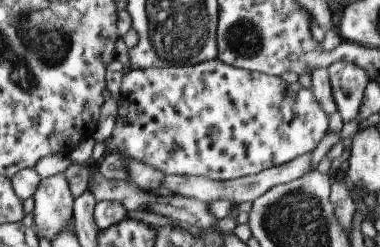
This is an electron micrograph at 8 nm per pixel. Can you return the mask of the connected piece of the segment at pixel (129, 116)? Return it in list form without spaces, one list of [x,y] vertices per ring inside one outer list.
[[[215,58],[194,65],[125,70],[118,90],[114,127],[110,137],[112,140],[111,147],[119,149],[124,155],[132,159],[154,166],[164,175],[191,175],[205,177],[214,181],[230,181],[257,174],[262,170],[289,162],[302,154],[311,153],[324,135],[327,121],[328,116],[321,110],[311,91],[303,88],[298,82],[288,85],[278,76],[273,77],[257,71],[249,72],[245,69],[238,69],[237,67],[223,64],[219,59]]]

